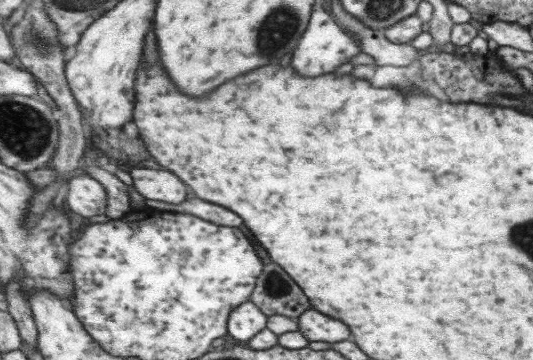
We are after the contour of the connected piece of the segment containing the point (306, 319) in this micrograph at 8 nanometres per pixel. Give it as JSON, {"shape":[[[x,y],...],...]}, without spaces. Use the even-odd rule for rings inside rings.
{"shape":[[[306,311],[300,316],[300,331],[310,339],[310,341],[344,341],[350,333],[344,323],[338,319],[332,319],[320,311]]]}

